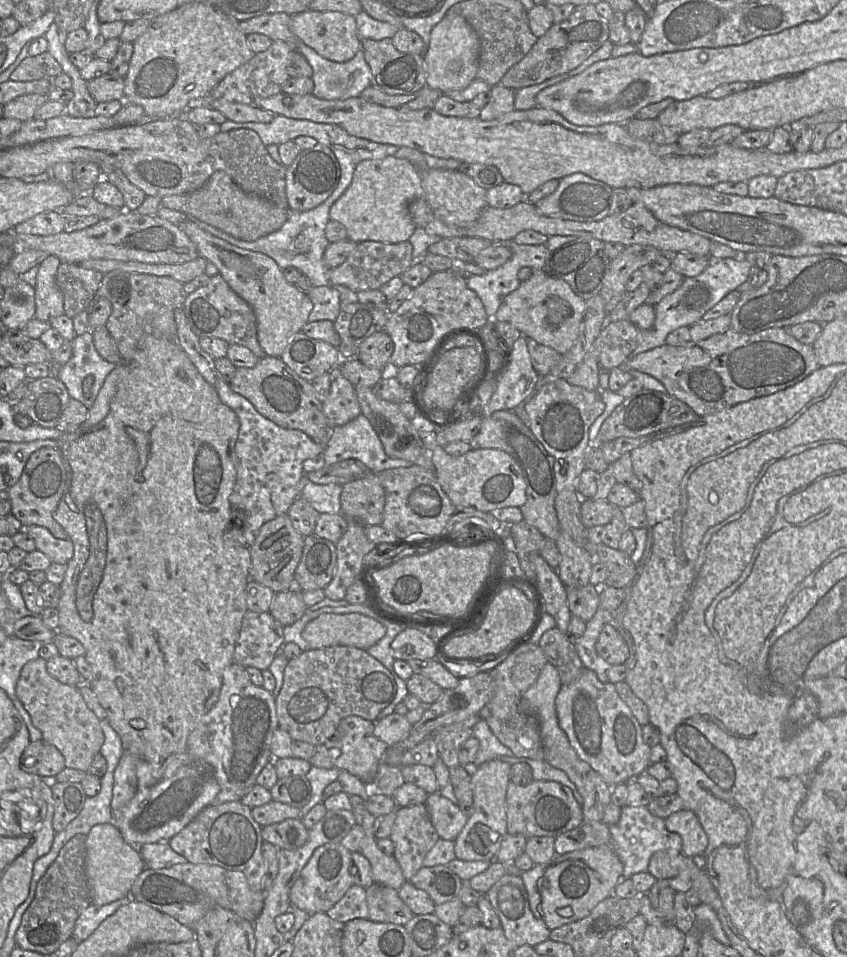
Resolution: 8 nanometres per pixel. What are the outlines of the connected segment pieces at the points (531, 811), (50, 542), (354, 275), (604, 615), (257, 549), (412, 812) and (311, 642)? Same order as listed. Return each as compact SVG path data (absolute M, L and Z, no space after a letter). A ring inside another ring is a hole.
M509 781L506 791L506 817L507 833L525 838L556 838L583 823L582 807L575 800L572 791L554 781L532 781L524 786Z
M43 526L25 528L33 537L38 550L46 554L52 562L67 564L74 554L74 545L70 538L56 538Z
M409 240L395 244L363 241L357 244L355 250L341 265L330 270L330 284L345 286L356 293L363 290L380 289L392 278L400 276L412 264L412 245Z
M598 608L594 616L586 622L583 635L571 638L583 667L592 670L602 683L609 682L607 671L612 665L597 655L595 644L601 629L608 622L611 622L611 612Z
M281 514L264 523L249 546L251 580L269 587L274 592L293 588L294 572L302 557L304 538L303 535L295 530L288 514Z
M424 804L397 807L390 834L394 844L393 857L401 867L406 881L409 881L420 868L426 854L438 841Z
M323 613L305 625L302 638L310 649L350 646L366 650L385 633L380 621L361 613Z

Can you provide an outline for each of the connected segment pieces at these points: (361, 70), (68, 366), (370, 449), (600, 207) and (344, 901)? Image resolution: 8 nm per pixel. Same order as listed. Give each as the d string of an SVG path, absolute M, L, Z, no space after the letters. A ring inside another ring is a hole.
M296 41L295 50L299 51L312 67L312 94L319 99L346 100L358 97L371 85L371 70L362 48L347 62L328 60L301 41Z
M91 331L76 335L71 341L73 354L55 375L67 388L69 396L83 403L89 410L108 374L117 366L103 359L97 352ZM87 376L94 377L89 396L85 396L82 383Z
M362 413L347 424L332 428L323 456L326 466L343 460L355 459L364 463L374 474L388 469L407 468L414 465L410 461L387 456L378 434Z
M573 173L561 178L556 190L535 205L538 212L545 216L576 222L593 222L602 220L610 214L612 191L607 184L584 173Z
M353 884L326 914L342 923L357 918L368 919L369 910L366 902L366 888Z

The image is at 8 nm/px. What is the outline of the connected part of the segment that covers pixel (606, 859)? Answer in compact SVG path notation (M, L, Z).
M598 846L577 850L566 854L556 854L544 863L536 864L528 871L521 873L530 909L534 917L542 920L547 928L552 931L563 925L583 919L601 901L613 895L617 884L623 879L623 864L610 846Z

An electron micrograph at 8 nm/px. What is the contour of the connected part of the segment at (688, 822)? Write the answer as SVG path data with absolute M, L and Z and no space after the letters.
M686 809L671 814L665 819L667 830L678 833L682 838L682 853L699 859L708 845L708 837L697 815Z

